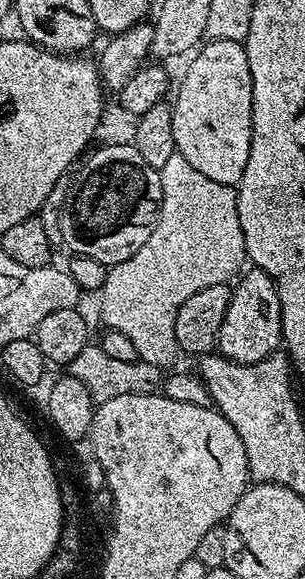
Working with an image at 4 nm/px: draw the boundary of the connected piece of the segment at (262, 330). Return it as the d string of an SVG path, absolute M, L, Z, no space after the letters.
M249 266L232 287L230 305L226 309L226 321L222 321L220 330L219 354L235 363L257 363L277 354L281 347L282 309L278 301L276 283L261 267Z

